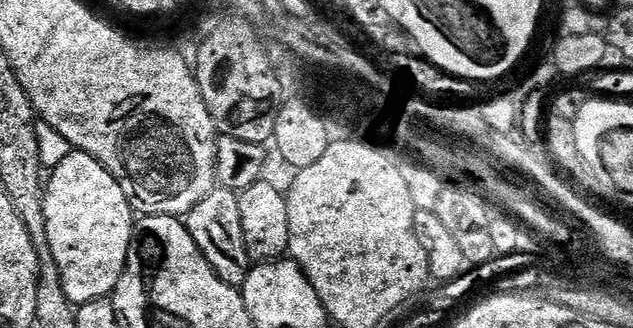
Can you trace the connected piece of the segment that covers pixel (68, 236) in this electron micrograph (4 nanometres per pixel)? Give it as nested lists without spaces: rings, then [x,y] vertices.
[[[73,152],[52,168],[48,175],[42,190],[44,231],[60,273],[60,284],[64,294],[76,308],[99,298],[108,298],[115,290],[128,259],[134,225],[132,206],[126,200],[122,188],[118,188],[114,176],[110,176],[108,169],[89,154]]]

